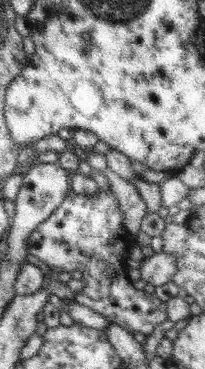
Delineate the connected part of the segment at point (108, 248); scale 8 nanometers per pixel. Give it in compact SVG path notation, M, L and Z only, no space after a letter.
M111 186L110 189L99 189L93 195L76 194L71 190L61 203L48 220L41 222L30 233L27 252L44 261L55 274L80 270L85 286L80 291L74 291L73 300L119 324L132 334L140 332L146 337L150 336L154 328L168 318L167 304L158 299L154 293L149 294L136 289L128 277L126 258L129 249L137 245L137 241L135 236L126 230L122 210L118 208L118 201Z

